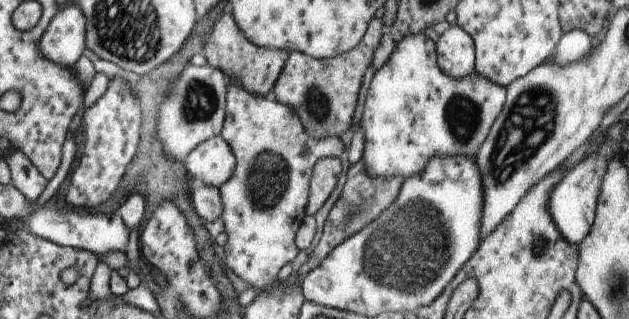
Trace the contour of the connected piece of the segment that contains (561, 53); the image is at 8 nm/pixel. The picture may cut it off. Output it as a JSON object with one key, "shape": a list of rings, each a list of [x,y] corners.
{"shape":[[[572,29],[561,33],[549,60],[557,65],[564,66],[583,59],[588,54],[590,47],[590,36],[583,30]]]}

